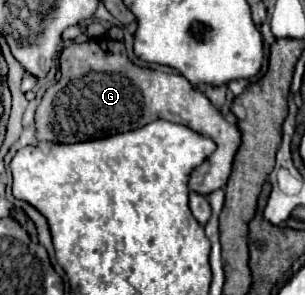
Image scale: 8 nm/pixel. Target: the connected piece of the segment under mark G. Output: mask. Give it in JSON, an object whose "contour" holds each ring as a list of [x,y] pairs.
{"contour":[[[94,38],[82,44],[72,42],[66,46],[60,54],[60,80],[52,86],[42,96],[42,102],[36,110],[36,136],[38,142],[80,142],[80,140],[94,140],[100,136],[112,136],[116,132],[130,132],[136,130],[148,122],[154,120],[168,120],[176,122],[182,126],[188,126],[190,130],[198,132],[204,138],[212,138],[216,142],[216,152],[208,156],[198,168],[192,170],[188,186],[190,190],[198,194],[210,194],[216,188],[224,188],[226,180],[232,170],[232,160],[234,154],[240,146],[240,130],[236,124],[228,122],[216,106],[204,96],[202,90],[194,88],[192,82],[188,82],[182,74],[168,74],[160,70],[150,70],[150,68],[140,68],[130,62],[128,52],[124,42],[116,40],[106,40],[106,38]]]}

